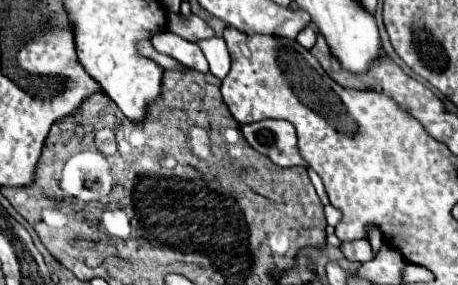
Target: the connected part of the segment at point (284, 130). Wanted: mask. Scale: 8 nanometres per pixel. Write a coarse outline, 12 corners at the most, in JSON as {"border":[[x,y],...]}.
{"border":[[289,121],[241,127],[247,143],[279,167],[307,167]]}

